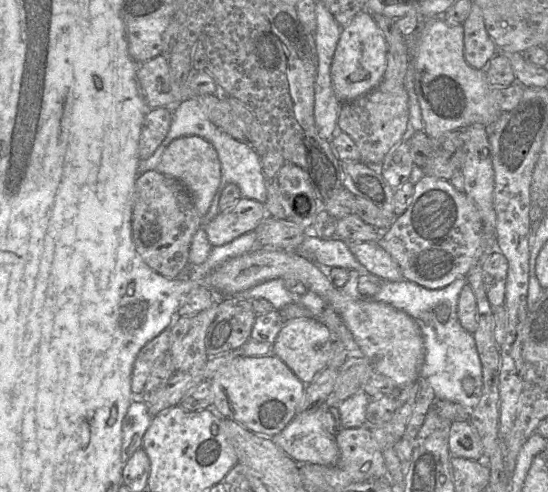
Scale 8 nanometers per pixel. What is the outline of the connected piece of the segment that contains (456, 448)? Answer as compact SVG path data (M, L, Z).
M456 421L449 424L448 446L452 457L483 460L482 441L470 421Z

